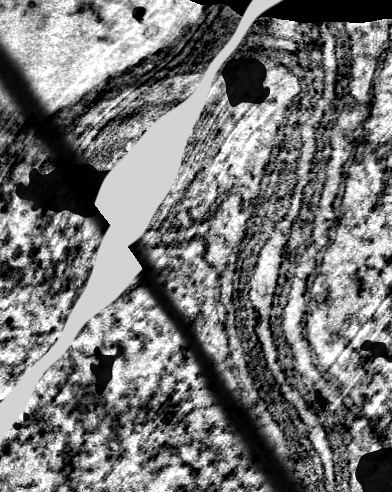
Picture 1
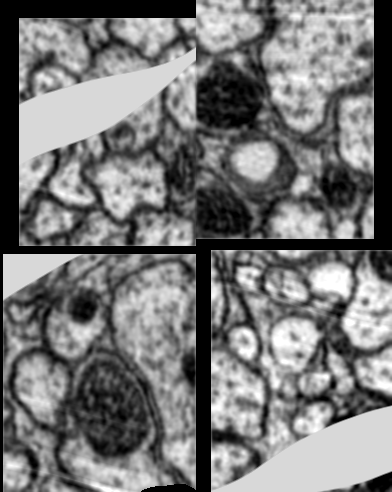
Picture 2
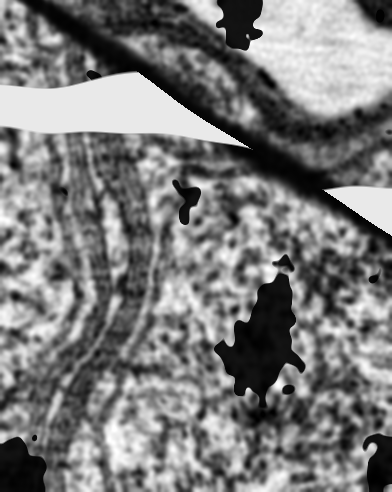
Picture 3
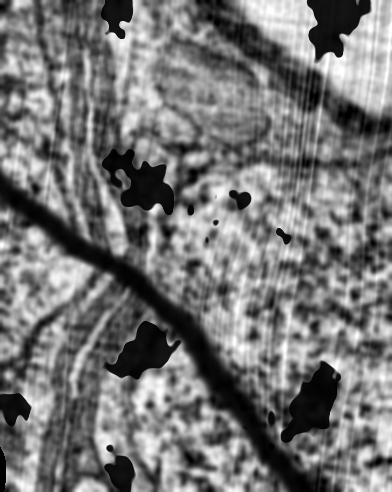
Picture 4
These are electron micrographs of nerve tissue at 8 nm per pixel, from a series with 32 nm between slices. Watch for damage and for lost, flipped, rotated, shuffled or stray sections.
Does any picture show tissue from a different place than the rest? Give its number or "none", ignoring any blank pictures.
2

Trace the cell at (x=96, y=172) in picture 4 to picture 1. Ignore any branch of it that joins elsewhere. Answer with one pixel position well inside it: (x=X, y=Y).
(x=263, y=283)

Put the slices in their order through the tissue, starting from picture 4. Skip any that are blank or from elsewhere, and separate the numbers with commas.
4, 1, 3

